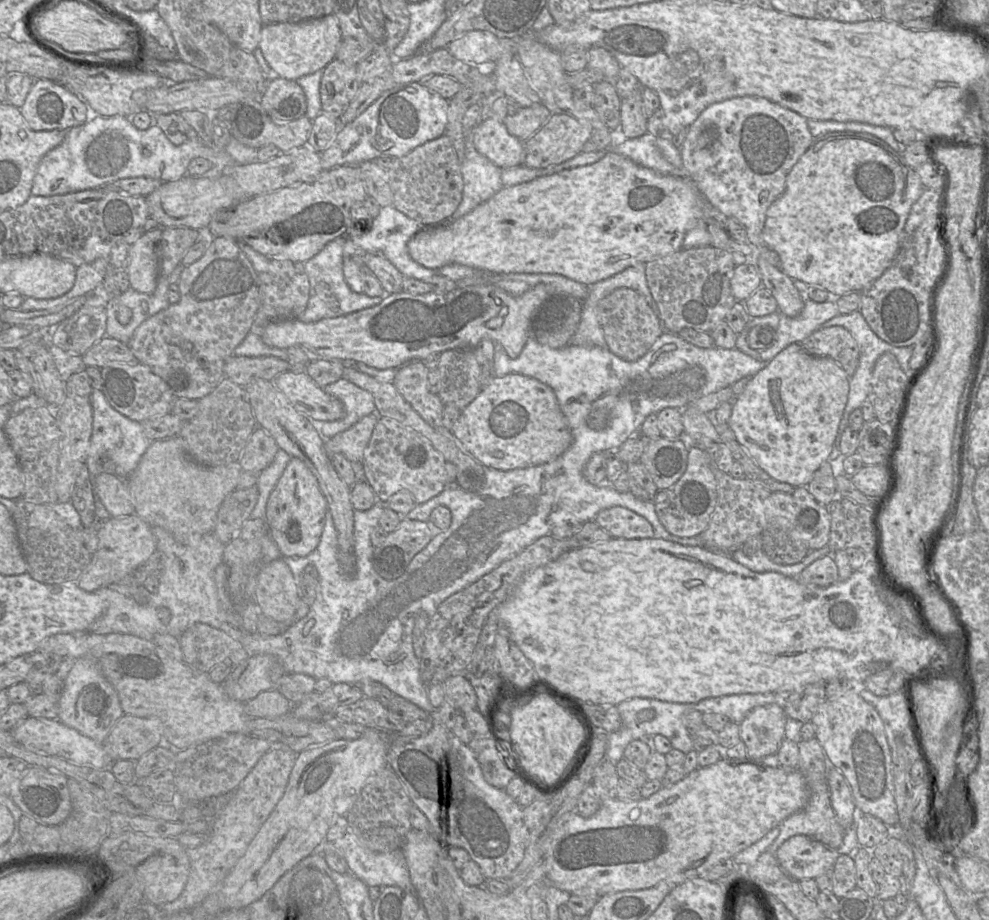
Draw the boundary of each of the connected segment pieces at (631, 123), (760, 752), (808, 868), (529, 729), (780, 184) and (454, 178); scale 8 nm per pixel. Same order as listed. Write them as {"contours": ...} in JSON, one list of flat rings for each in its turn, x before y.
{"contours":[[[641,87,628,97,621,98,621,130,627,138,647,133,647,118,643,112]],[[782,702,753,708,740,722,740,738,746,745,746,757,761,760,776,754,785,738,788,717]],[[806,835,788,838,775,853,783,870,797,881,816,879,833,869,840,855,837,850]],[[540,694,509,712,509,738,520,753,523,767,550,786,557,786,585,747,587,734,565,708]],[[741,96,716,102,705,108,688,127,679,150,682,167,706,201,724,216,741,223,751,243,765,255,766,244,762,230,767,210,785,191,789,173,813,140,804,116,764,97]],[[446,135,416,147,405,156,394,158,386,172,393,195,393,207,423,226,446,222,461,202,461,164,451,139]]]}

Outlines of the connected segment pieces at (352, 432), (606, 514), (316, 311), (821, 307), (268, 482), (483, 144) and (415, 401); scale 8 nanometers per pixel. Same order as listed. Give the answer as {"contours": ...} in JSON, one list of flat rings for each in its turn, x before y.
{"contours":[[[374,412,361,418,349,429,324,440,328,454,343,454,350,462,362,463,364,451,379,420]],[[613,506,600,511,594,521,613,538,655,537,652,525,644,517,621,506]],[[346,237,330,241,314,257,303,262,303,270,310,283,310,296,307,307,299,319,304,323,313,323,326,318,336,318,379,304,383,296,369,297,353,292,347,285,343,274,344,253,349,252,351,244]],[[806,292,799,293,804,302,802,312,793,318,780,314,775,343,767,349,759,350,759,353,752,358,770,362,787,346,792,343,801,343,813,332,821,329,823,323,840,314,835,298,830,297,826,302,815,302]],[[279,449,271,464,259,474,256,484,258,489,258,501,253,509,251,518,265,521,268,498,291,458,292,457,287,452]],[[487,117,467,133,475,150,499,168,524,162,523,142,511,135,498,119]],[[413,361,396,369,392,384,414,411,429,425,443,426,443,403,427,387,429,371,421,361]]]}

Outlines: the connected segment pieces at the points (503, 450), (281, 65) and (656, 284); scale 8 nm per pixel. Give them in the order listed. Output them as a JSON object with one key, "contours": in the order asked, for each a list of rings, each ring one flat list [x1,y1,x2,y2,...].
{"contours":[[[511,373,494,378,461,411,451,433,484,468,513,470,543,465,561,456,572,443,572,433,551,387,522,374]],[[335,15,309,19,296,23,272,23,264,25,258,48,269,66,284,79,295,80,323,70,336,58,342,40,341,31]],[[705,246,684,248,645,263,649,290,658,308,663,332,678,334,684,328,711,332,737,301,730,281,736,264,730,251]]]}

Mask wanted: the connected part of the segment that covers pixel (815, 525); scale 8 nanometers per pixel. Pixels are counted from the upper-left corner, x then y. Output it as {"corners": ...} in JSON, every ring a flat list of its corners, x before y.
{"corners":[[715,465,712,469,718,485,718,500,708,527,698,536,701,546,730,555,747,539,760,535,767,524,779,524,792,540,801,541,811,551,828,545,830,513,807,487,796,487,791,493,771,492,746,478,735,479]]}

